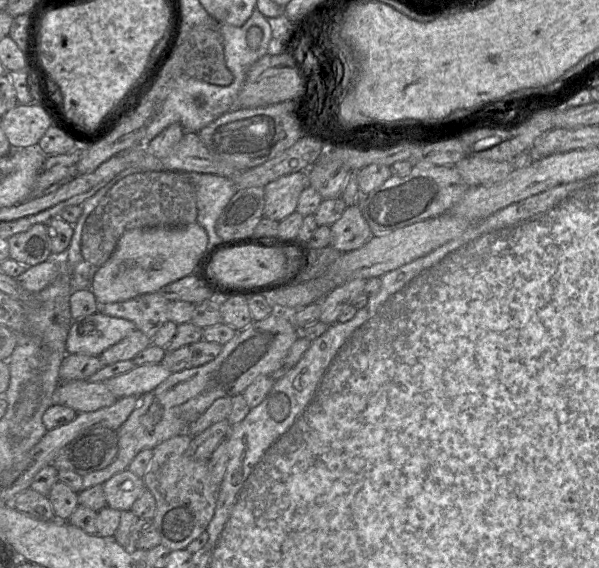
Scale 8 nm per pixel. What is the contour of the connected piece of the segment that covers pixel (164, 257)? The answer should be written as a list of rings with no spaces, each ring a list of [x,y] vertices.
[[[197,222],[183,227],[128,230],[119,239],[110,258],[96,271],[90,289],[99,305],[155,293],[164,286],[191,275],[198,257],[207,246],[207,233]]]

